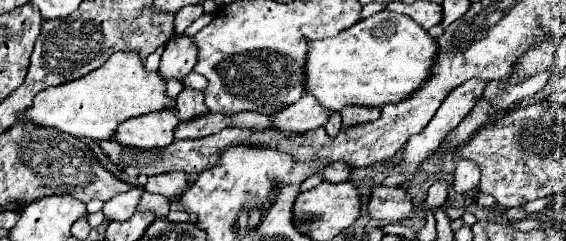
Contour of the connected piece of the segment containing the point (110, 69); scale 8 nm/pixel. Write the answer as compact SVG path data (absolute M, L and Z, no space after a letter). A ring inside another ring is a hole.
M114 52L98 70L34 96L32 106L18 112L18 122L32 122L40 128L52 128L76 138L108 140L114 136L118 122L142 116L162 108L174 108L174 100L166 96L166 82L158 72L146 72L138 54Z

